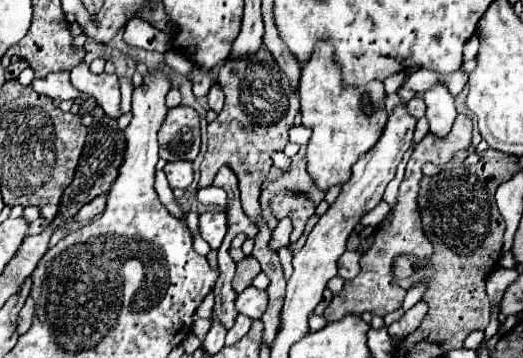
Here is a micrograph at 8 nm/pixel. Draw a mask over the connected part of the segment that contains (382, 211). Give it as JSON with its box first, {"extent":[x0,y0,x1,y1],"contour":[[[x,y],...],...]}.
{"extent":[361,200,391,226],"contour":[[[383,200],[379,206],[376,206],[373,210],[369,211],[361,219],[362,226],[378,226],[379,223],[385,218],[388,212],[391,210],[391,206]]]}

